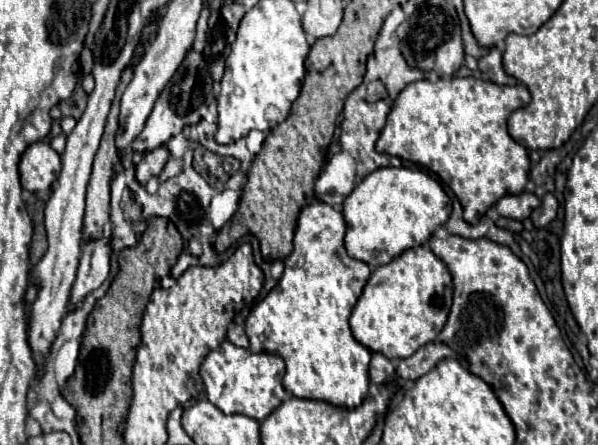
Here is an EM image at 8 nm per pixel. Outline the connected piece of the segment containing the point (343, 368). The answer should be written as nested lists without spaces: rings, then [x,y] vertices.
[[[316,201],[302,209],[294,231],[294,251],[284,261],[284,275],[250,311],[246,335],[252,353],[268,351],[284,359],[284,389],[292,395],[356,407],[368,395],[368,363],[372,353],[354,339],[348,317],[370,277],[370,269],[366,263],[348,257],[344,233],[344,215],[332,205]]]

